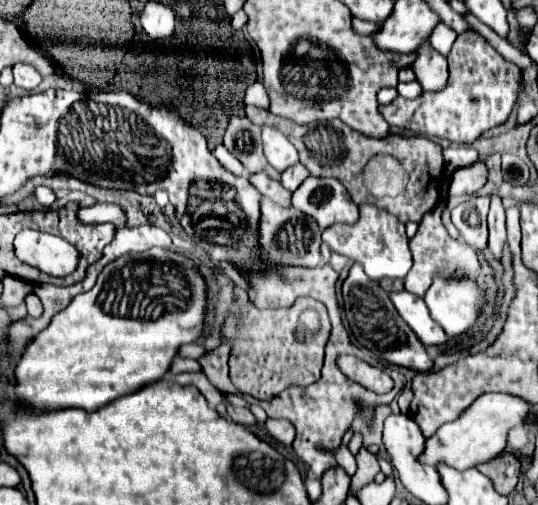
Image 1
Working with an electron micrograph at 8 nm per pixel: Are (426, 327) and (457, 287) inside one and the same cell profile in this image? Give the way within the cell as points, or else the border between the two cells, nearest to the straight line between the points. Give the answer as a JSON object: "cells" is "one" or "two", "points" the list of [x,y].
{"cells":"two","points":[[423,297],[424,302],[426,302],[430,309],[432,318],[444,329],[450,341]]}

